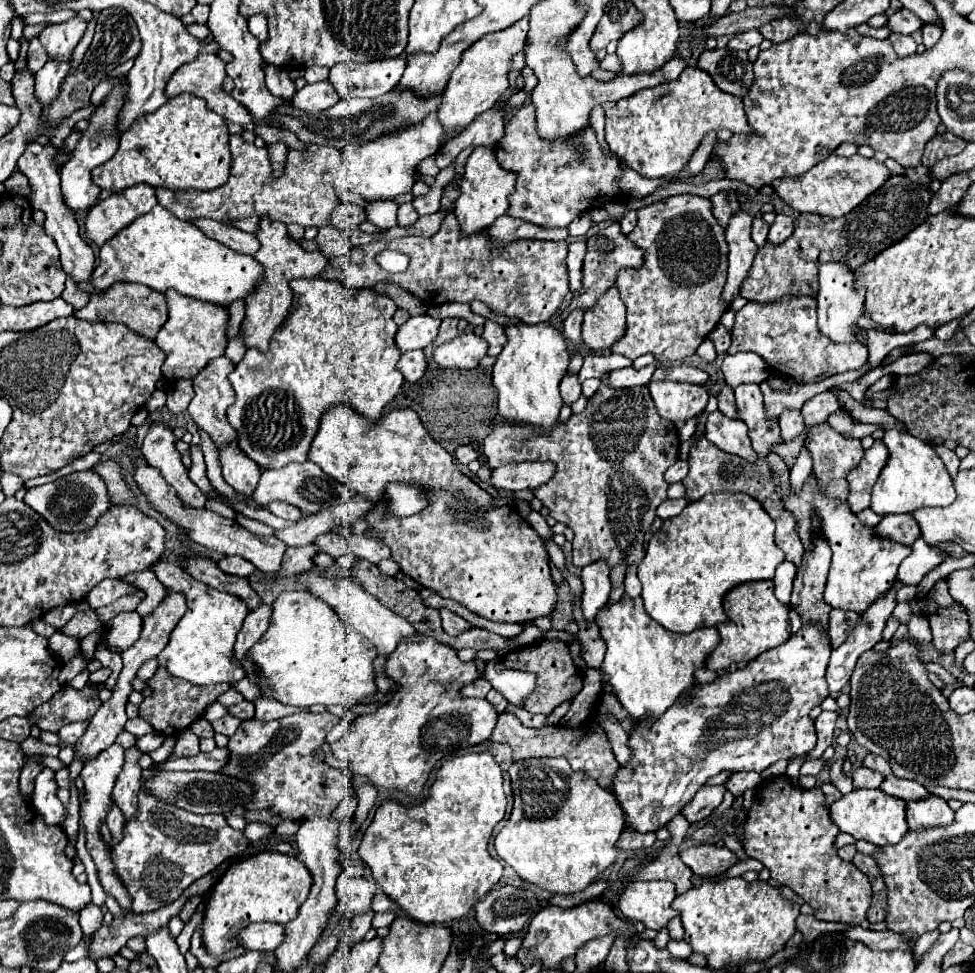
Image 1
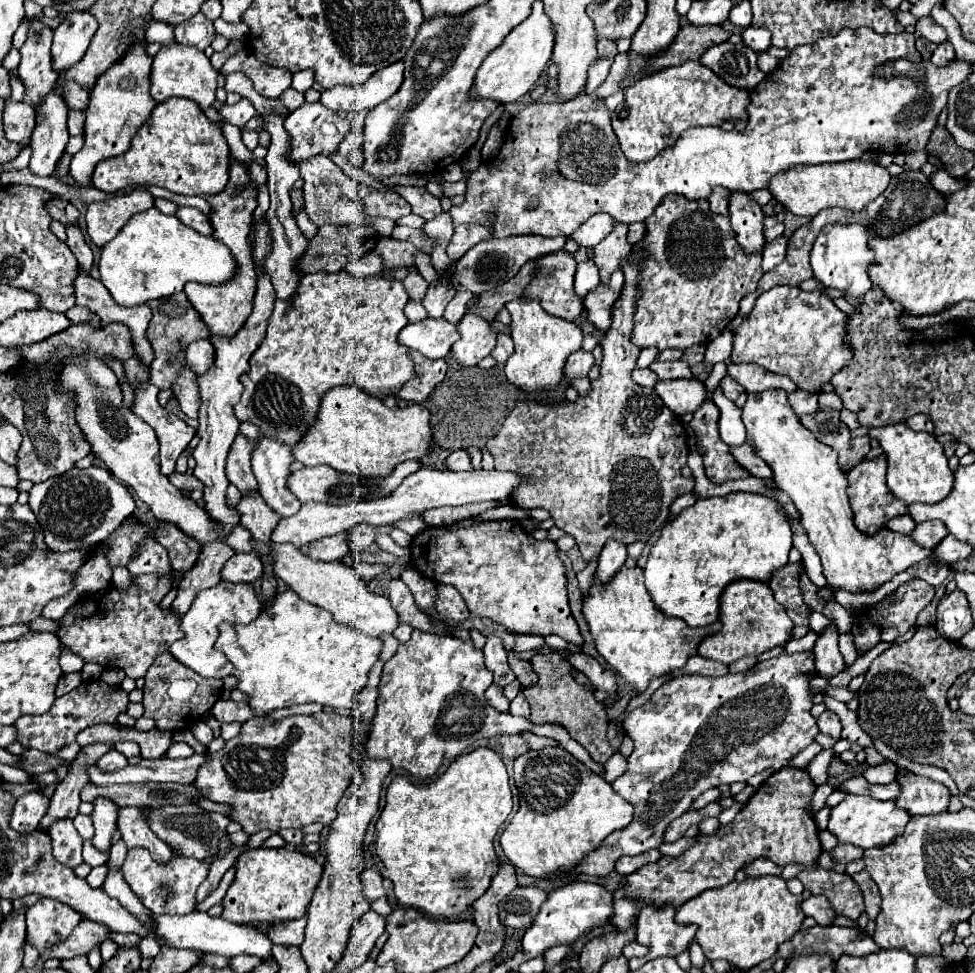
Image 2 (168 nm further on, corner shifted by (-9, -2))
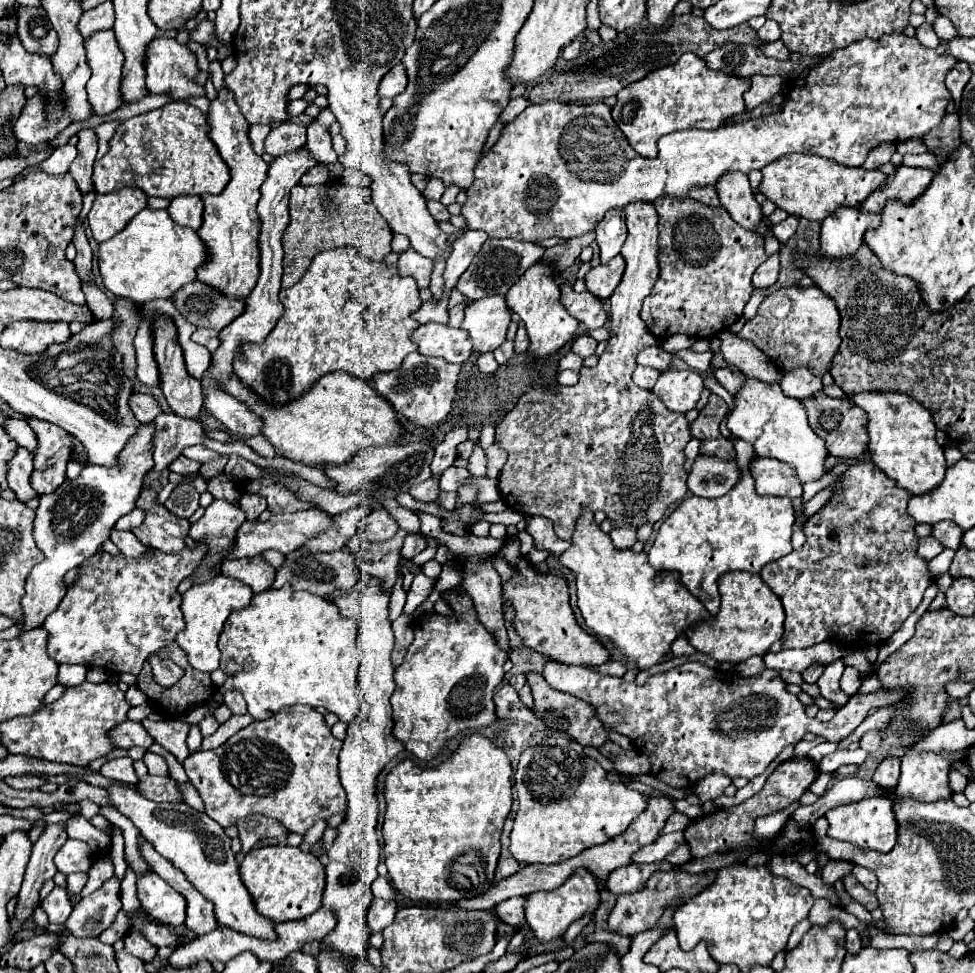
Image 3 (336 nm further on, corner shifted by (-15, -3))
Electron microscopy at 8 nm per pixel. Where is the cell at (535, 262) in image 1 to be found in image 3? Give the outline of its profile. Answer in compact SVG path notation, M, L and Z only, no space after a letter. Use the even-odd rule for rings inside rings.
M562 285L562 305L566 311L586 325L588 331L602 327L608 321L608 311L604 303L592 293L576 293L572 287Z

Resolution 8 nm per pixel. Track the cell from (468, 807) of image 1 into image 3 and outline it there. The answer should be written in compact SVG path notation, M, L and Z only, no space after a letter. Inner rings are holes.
M468 735L458 749L436 767L420 767L410 759L400 761L386 775L384 799L384 853L394 887L408 899L458 901L486 893L494 883L500 857L500 831L512 807L512 765L508 755L484 735Z

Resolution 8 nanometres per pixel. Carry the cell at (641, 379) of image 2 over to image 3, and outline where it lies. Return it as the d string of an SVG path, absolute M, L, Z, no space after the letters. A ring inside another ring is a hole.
M636 365L632 379L634 379L634 383L636 383L638 387L642 387L642 389L652 389L652 387L656 385L656 381L658 381L658 375L660 375L660 373L658 373L656 369L652 369L652 367Z

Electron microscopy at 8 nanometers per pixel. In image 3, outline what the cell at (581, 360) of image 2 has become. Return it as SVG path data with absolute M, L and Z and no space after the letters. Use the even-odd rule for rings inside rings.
M582 333L582 335L578 335L578 337L574 339L572 351L574 351L576 355L580 355L580 357L588 357L588 355L592 355L592 353L596 351L596 345L598 345L596 339L592 339L588 333Z

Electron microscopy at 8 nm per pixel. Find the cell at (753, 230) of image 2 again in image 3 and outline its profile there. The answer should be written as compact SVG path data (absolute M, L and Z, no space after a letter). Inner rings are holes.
M724 173L724 177L720 177L720 181L716 181L714 187L720 205L730 213L730 217L738 225L754 229L760 223L760 203L754 199L748 177L744 173Z

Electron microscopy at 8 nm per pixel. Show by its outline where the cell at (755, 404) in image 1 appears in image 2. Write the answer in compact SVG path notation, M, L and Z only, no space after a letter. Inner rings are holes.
M766 390L748 396L742 408L742 422L754 452L772 468L776 486L792 498L802 518L802 528L816 548L822 560L822 572L832 588L852 594L874 592L896 574L930 556L930 550L890 528L880 528L876 534L864 534L854 528L854 516L846 494L848 480L838 468L836 452L818 442L814 434L800 424L784 390Z

